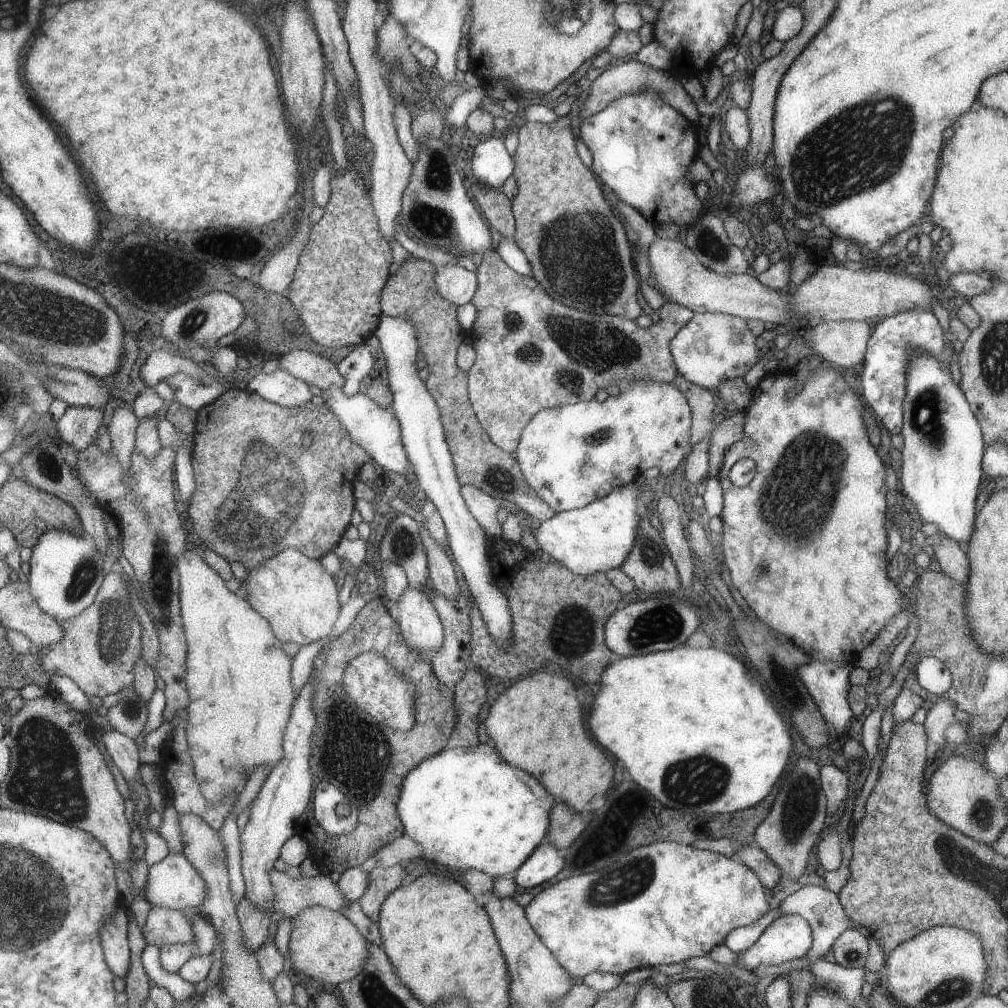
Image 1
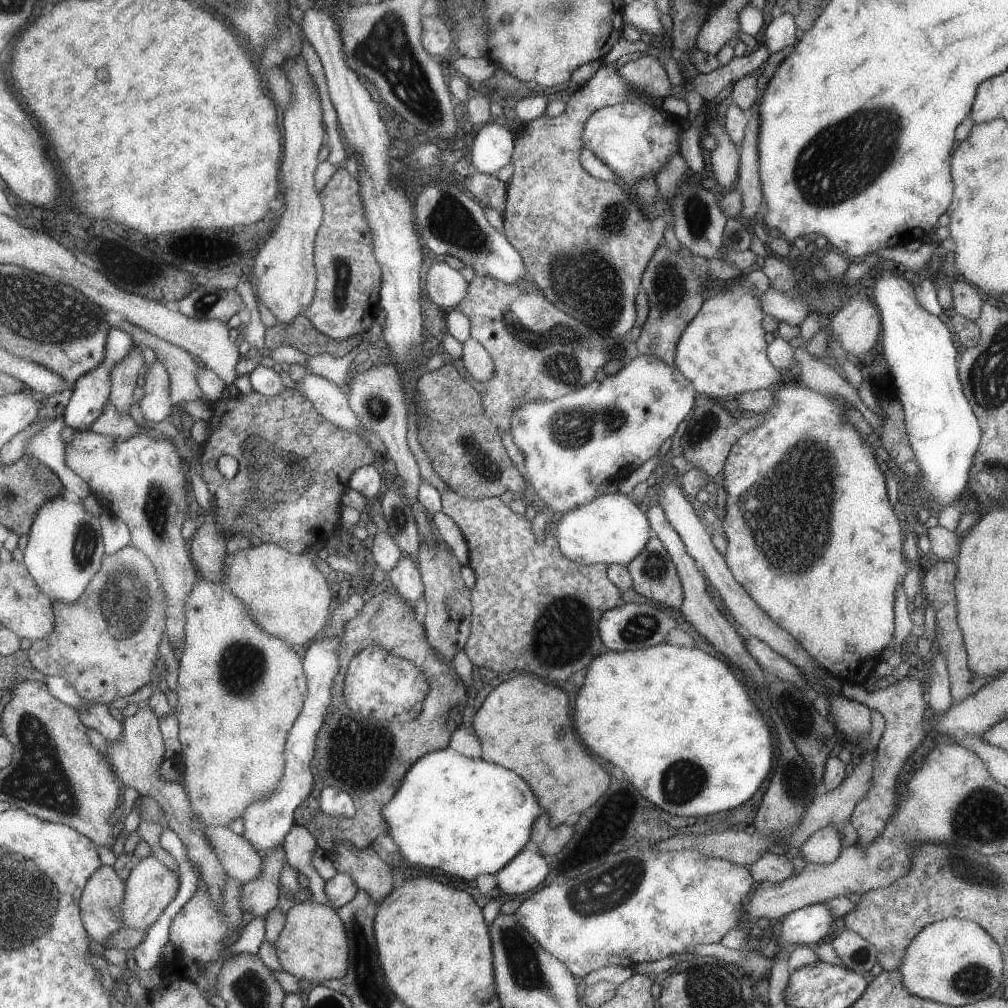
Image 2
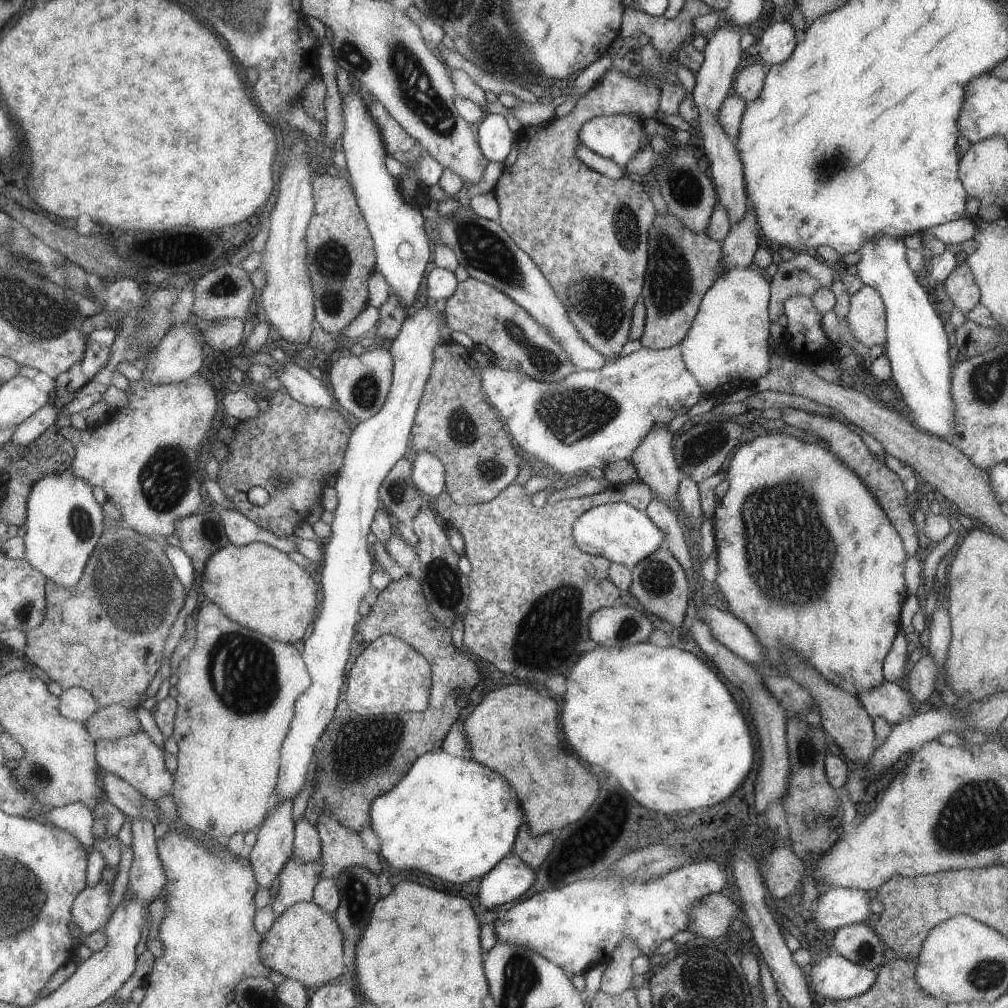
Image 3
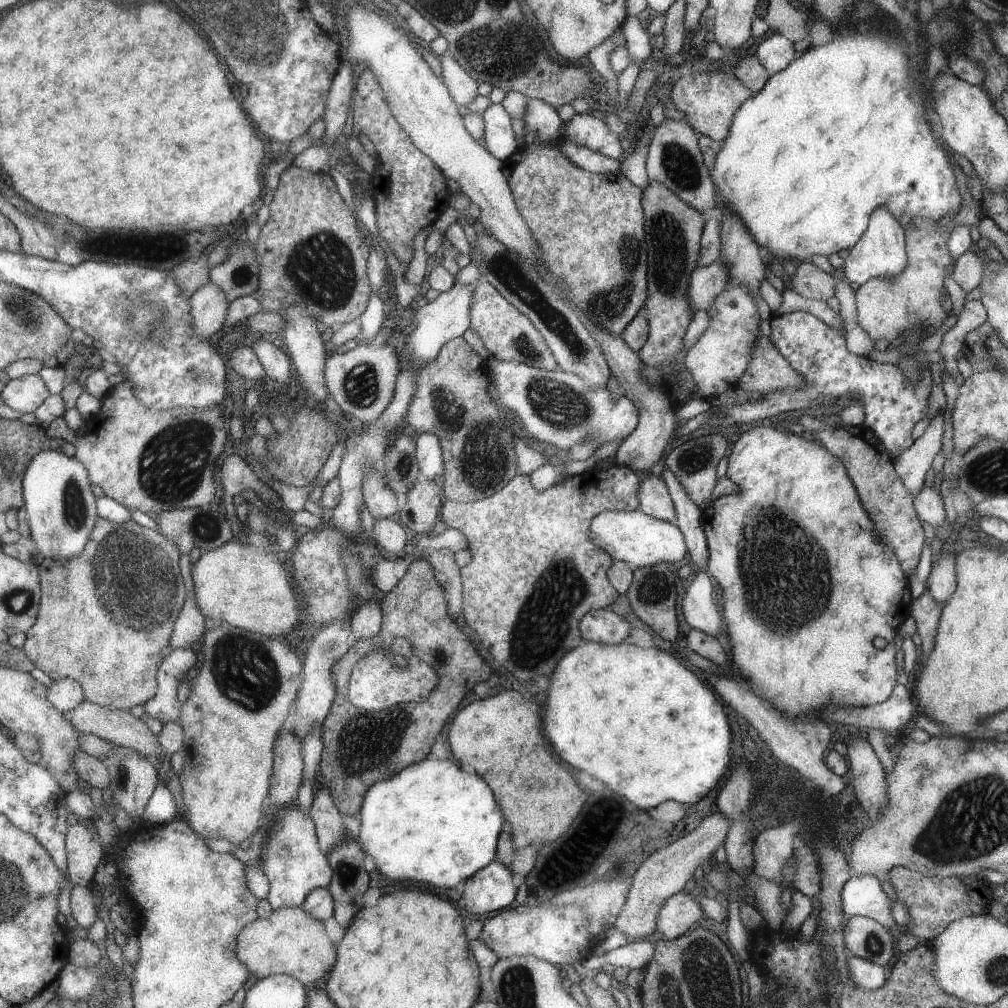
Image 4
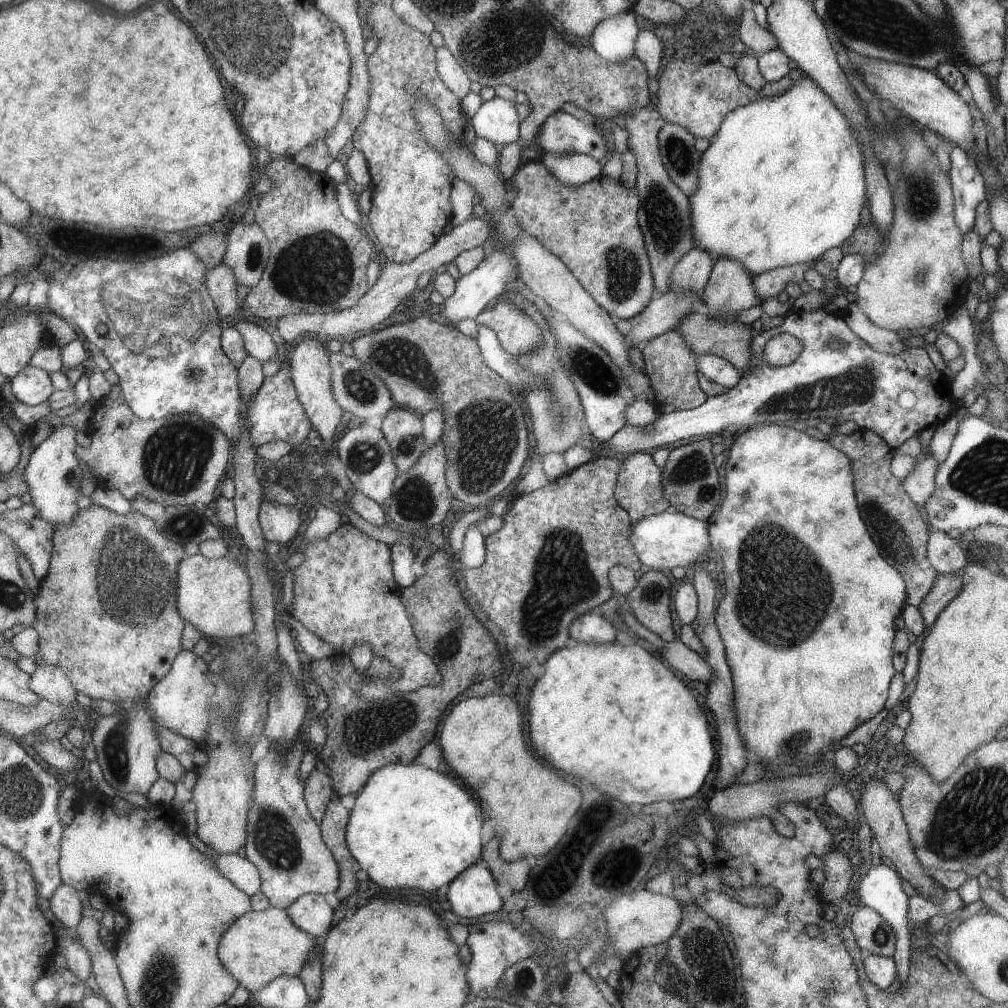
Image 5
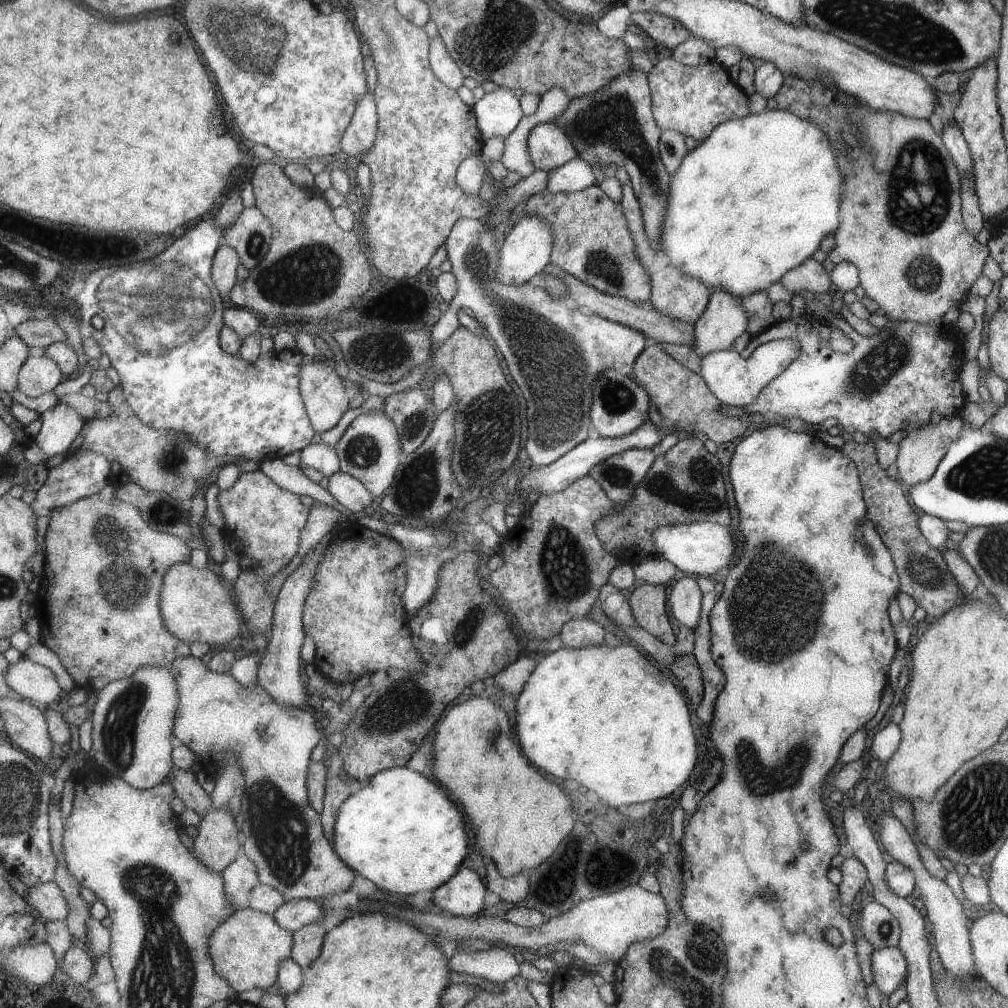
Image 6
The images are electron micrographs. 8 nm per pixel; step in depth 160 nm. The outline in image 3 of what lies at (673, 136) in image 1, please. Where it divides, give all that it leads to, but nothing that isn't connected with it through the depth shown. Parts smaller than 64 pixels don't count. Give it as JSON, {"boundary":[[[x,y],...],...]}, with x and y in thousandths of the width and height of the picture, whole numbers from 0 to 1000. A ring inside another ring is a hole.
{"boundary":[[[593,114],[578,123],[575,143],[596,155],[604,155],[619,166],[645,137],[636,127],[636,118],[620,114]]]}

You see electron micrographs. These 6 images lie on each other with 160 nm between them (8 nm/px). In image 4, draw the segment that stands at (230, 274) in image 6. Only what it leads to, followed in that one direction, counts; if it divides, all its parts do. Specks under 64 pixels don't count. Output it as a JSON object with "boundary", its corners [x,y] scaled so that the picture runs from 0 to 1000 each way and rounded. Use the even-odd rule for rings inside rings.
{"boundary":[[[207,280],[198,284],[188,295],[192,332],[205,336],[220,325],[219,321],[227,302],[223,293],[215,283]]]}

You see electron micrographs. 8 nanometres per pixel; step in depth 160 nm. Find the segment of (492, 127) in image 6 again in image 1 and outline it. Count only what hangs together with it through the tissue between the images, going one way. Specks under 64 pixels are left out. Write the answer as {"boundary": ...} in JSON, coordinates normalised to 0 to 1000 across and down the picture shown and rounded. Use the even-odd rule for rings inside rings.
{"boundary":[[[483,135],[471,143],[467,155],[467,180],[477,180],[482,186],[495,187],[510,169],[507,155],[495,137]]]}

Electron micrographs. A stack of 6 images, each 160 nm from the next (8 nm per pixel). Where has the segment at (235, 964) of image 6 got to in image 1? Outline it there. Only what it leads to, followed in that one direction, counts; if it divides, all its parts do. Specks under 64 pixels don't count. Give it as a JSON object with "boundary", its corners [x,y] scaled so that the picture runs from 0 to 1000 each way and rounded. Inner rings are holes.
{"boundary":[[[316,898],[300,901],[291,911],[285,940],[290,960],[322,977],[333,977],[356,966],[366,945],[364,933],[347,912]]]}

